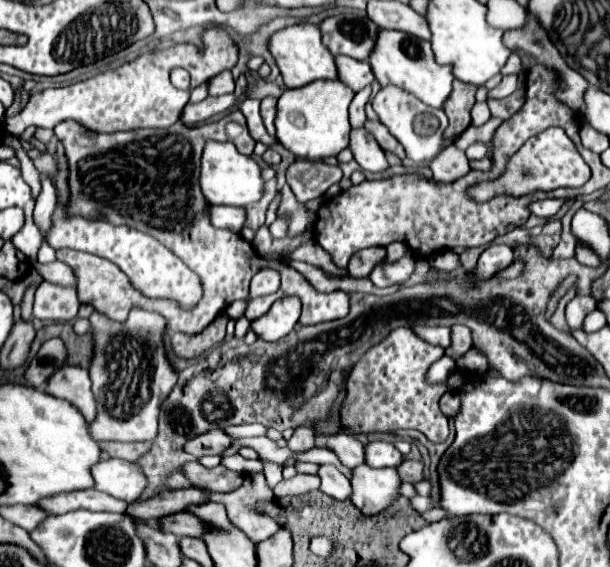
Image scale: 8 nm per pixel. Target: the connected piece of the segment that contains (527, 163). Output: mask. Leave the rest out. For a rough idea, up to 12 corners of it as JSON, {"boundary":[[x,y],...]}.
{"boundary":[[562,128],[530,138],[474,202],[580,188],[590,168]]}

